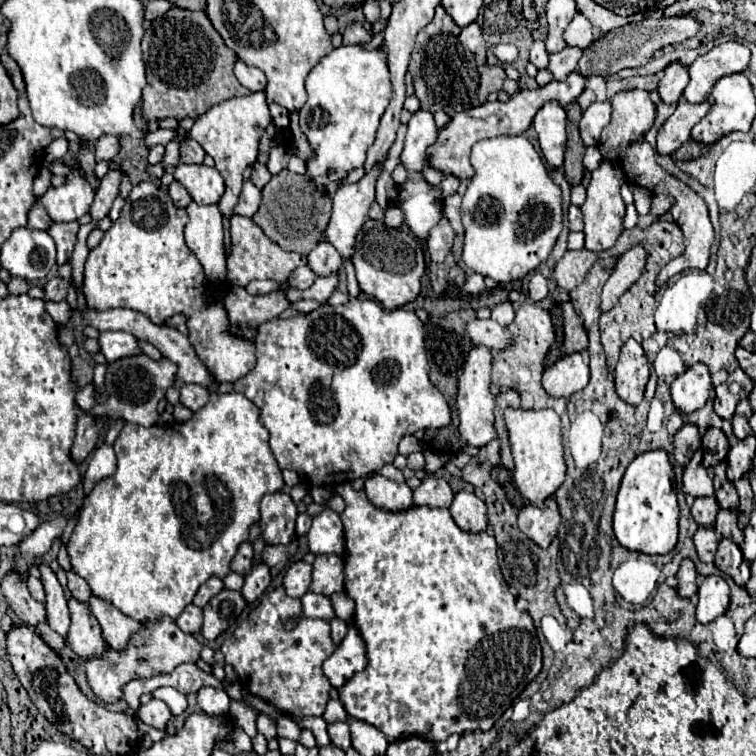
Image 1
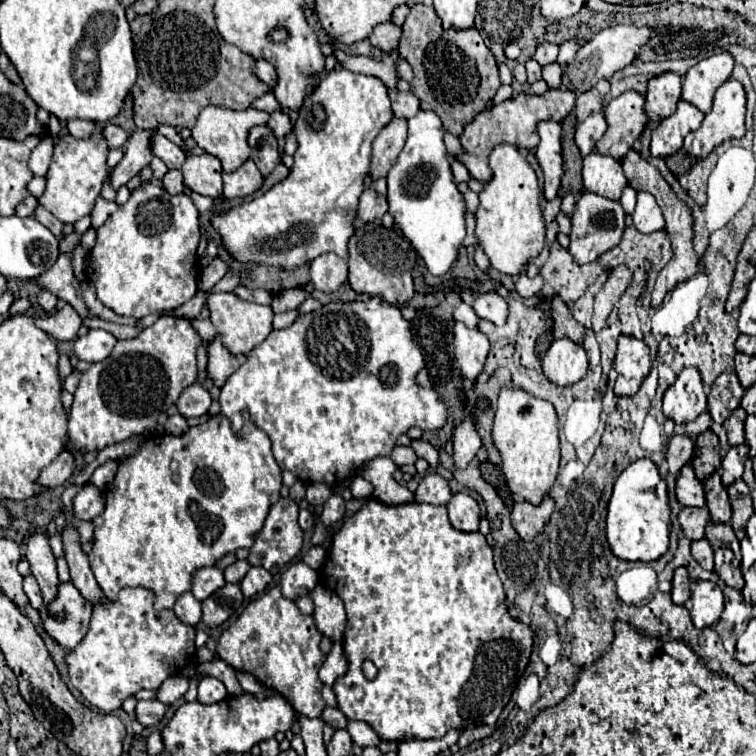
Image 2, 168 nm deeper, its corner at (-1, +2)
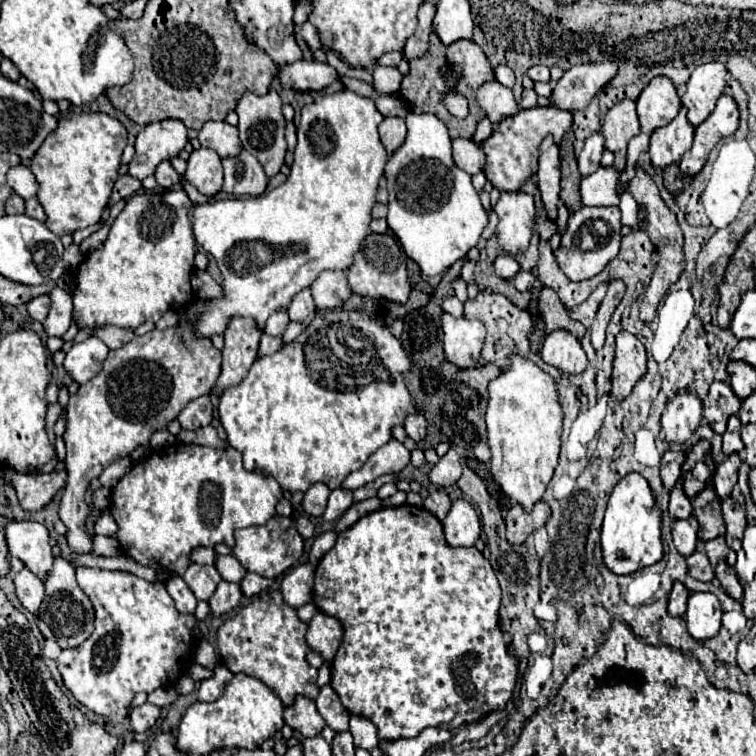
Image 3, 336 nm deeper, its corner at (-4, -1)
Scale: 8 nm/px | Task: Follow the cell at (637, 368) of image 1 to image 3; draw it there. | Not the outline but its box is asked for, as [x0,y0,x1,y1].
[610,331,646,401]

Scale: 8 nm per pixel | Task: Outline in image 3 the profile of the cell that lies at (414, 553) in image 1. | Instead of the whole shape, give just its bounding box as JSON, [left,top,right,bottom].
[314,505,518,741]

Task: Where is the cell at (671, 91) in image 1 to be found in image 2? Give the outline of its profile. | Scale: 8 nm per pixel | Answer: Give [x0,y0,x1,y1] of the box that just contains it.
[645,72,681,120]

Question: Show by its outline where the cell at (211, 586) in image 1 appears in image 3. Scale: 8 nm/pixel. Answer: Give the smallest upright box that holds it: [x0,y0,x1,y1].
[182,563,222,601]

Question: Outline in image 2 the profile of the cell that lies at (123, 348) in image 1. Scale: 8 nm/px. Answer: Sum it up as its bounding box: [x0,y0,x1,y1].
[75,330,117,362]

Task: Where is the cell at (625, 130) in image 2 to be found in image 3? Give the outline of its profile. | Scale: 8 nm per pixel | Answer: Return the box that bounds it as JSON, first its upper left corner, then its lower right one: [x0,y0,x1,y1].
[600,99,640,171]

